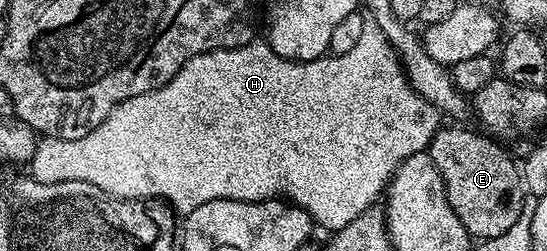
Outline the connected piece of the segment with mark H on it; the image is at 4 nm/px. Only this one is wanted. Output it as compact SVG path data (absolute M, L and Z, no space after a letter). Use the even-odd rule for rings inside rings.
M366 17L363 21L363 34L359 37L359 41L348 53L342 55L329 53L320 59L300 63L279 57L279 53L275 53L275 49L271 49L268 42L254 41L242 47L232 47L226 51L208 51L191 57L191 61L187 61L183 69L179 69L179 73L175 73L175 77L167 81L167 85L123 101L118 107L111 109L107 121L91 129L87 137L42 138L37 144L33 158L28 161L27 167L33 170L30 171L31 178L40 183L87 181L87 185L95 185L103 189L103 193L113 195L116 199L164 201L177 213L194 211L199 209L199 205L207 205L207 201L230 199L258 203L264 199L280 199L303 208L313 218L318 228L326 227L326 232L332 233L351 225L351 221L355 221L364 211L374 206L400 163L415 153L425 151L433 140L433 134L442 125L442 112L438 111L435 105L428 103L409 83L409 76L405 73L401 56L393 48L391 41L387 41L383 29L379 29L379 21Z

